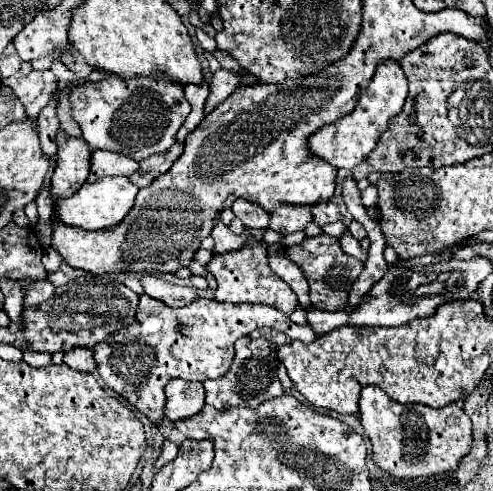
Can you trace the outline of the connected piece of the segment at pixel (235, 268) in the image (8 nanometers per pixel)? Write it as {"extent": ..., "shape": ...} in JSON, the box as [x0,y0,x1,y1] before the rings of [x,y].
{"extent":[207,236,297,316],"shape":[[[249,236],[249,242],[241,250],[225,252],[225,254],[215,254],[211,262],[207,264],[207,270],[217,278],[217,290],[215,290],[215,300],[219,302],[259,302],[273,306],[287,316],[297,308],[297,296],[291,292],[289,284],[279,278],[267,264],[267,242],[265,240],[255,240]]]}

